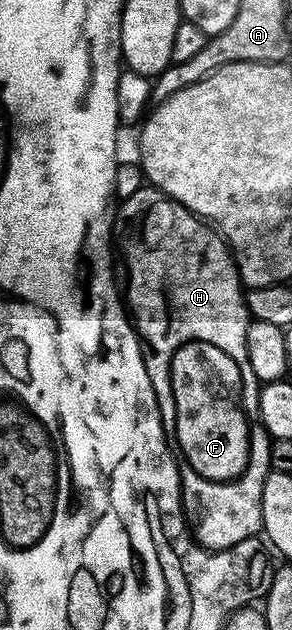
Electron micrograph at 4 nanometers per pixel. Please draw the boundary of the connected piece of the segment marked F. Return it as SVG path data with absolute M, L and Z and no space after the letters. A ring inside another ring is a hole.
M212 342L183 343L170 363L175 407L173 435L181 447L182 458L207 480L227 483L243 475L248 467L251 431L246 410L241 404L240 381L240 367Z

